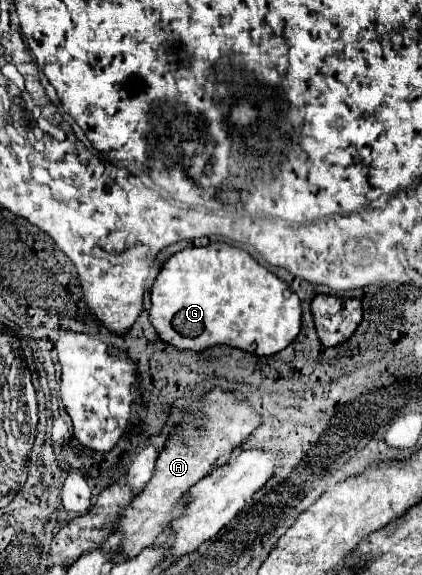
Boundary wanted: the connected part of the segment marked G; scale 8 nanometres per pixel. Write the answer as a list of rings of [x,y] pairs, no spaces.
[[[214,242],[204,248],[180,250],[164,264],[152,286],[150,322],[164,342],[182,350],[200,352],[216,344],[228,344],[258,356],[268,356],[284,350],[298,336],[302,306],[296,292],[282,278],[258,264],[246,250],[226,242]]]

